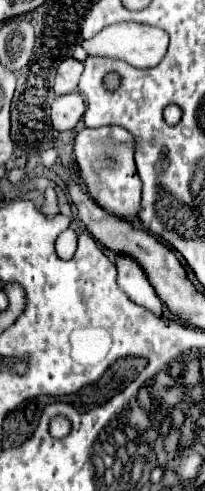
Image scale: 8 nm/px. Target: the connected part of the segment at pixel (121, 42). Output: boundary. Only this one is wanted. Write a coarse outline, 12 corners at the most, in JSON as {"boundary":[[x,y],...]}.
{"boundary":[[118,22],[82,48],[90,56],[120,58],[152,68],[168,50],[156,26]]}

